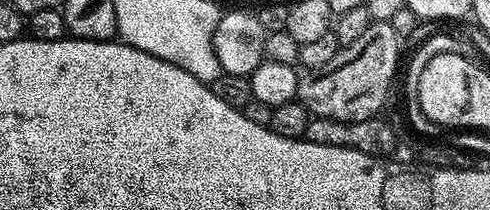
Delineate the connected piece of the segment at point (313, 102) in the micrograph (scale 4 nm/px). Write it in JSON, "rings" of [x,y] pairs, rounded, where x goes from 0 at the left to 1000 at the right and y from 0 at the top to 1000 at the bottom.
{"rings":[[[761,105],[735,186],[724,186],[724,205],[694,219],[676,300],[659,300],[659,319],[624,343],[608,381],[610,481],[639,557],[665,557],[686,576],[739,576],[771,552],[794,462],[802,362],[810,348],[816,210],[820,214],[820,200],[796,105]]]}

